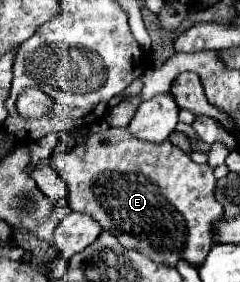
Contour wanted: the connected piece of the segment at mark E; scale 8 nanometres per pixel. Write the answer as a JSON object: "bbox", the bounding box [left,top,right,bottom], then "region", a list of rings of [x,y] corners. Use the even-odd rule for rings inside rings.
{"bbox":[51,128,223,266],"region":[[[109,128],[89,136],[73,150],[53,154],[51,166],[65,180],[69,204],[73,210],[91,214],[107,232],[113,232],[125,248],[137,250],[157,264],[175,266],[185,258],[199,266],[207,252],[213,248],[213,224],[223,216],[223,208],[215,202],[215,176],[209,164],[195,164],[189,154],[173,146],[169,140],[163,144],[139,142],[127,128]]]}

